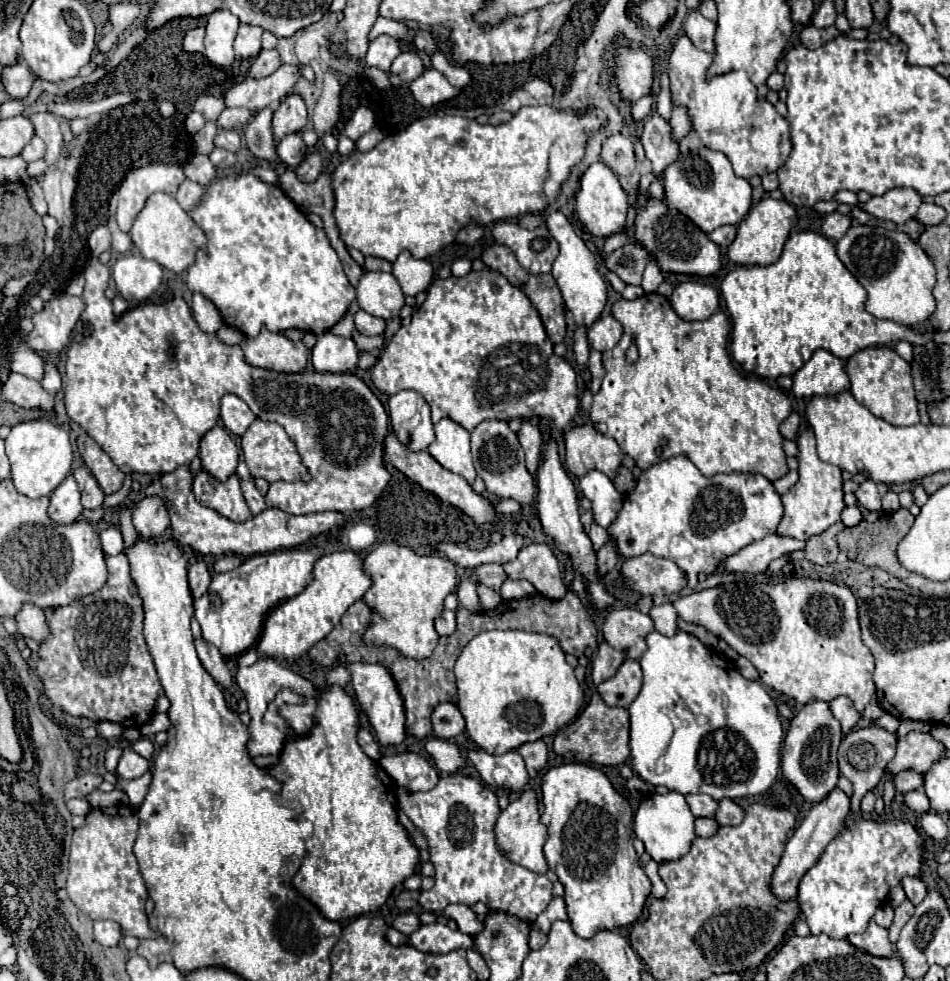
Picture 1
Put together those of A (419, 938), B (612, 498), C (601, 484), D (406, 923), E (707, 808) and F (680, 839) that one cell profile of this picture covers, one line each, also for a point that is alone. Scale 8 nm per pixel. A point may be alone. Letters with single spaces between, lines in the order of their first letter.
A
B C
D
E
F

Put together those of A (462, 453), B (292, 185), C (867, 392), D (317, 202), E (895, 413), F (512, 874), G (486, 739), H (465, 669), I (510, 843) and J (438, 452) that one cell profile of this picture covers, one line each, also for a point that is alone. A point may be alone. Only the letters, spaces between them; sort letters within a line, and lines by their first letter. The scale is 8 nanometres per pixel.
A J
B D
C E
F
G H
I

